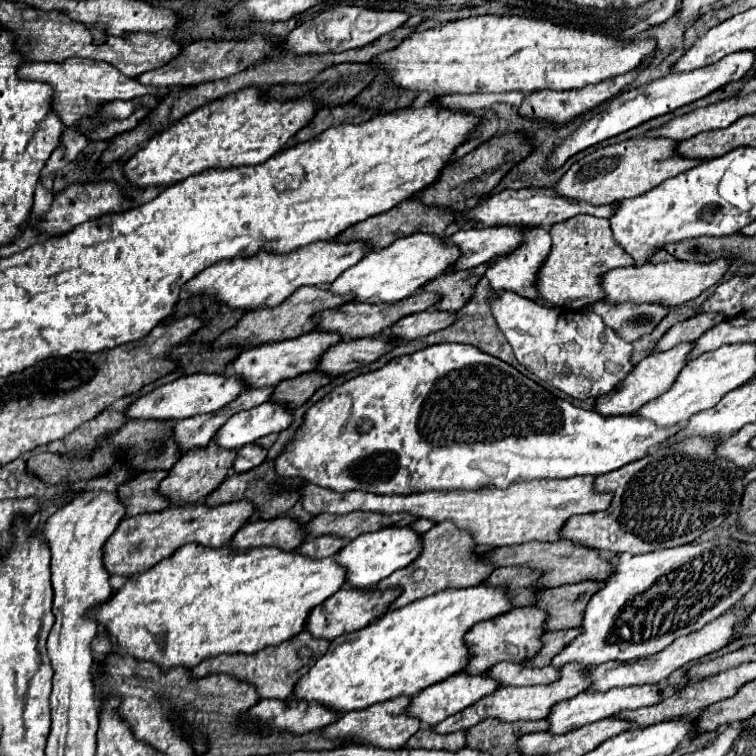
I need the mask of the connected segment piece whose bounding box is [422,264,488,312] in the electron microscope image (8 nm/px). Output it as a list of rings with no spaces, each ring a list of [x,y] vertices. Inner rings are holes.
[[[480,264],[472,270],[460,270],[460,272],[446,272],[440,274],[430,284],[424,284],[424,292],[440,294],[440,302],[436,302],[434,308],[446,310],[446,312],[458,312],[472,296],[474,284],[484,276],[488,264]]]

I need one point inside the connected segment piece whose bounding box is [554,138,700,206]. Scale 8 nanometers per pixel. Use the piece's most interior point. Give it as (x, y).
(625, 170)

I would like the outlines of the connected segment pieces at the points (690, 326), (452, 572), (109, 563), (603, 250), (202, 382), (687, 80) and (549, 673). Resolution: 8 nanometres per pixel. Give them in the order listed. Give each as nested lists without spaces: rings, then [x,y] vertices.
[[[708,312],[708,314],[698,314],[698,316],[694,316],[694,318],[688,318],[688,320],[684,320],[684,322],[678,322],[678,324],[674,324],[658,342],[656,342],[656,346],[654,346],[654,354],[656,352],[664,352],[664,350],[670,350],[670,348],[674,348],[674,346],[678,346],[678,344],[682,344],[682,342],[692,342],[692,340],[698,340],[708,328],[712,328],[714,324],[720,324],[722,320],[726,320],[724,318],[724,314],[712,314],[712,312]]]
[[[452,522],[434,524],[434,528],[424,532],[420,536],[420,540],[422,540],[422,552],[414,562],[400,568],[396,574],[380,580],[378,586],[370,588],[370,590],[382,590],[382,592],[388,588],[390,590],[400,588],[400,596],[390,604],[390,610],[404,608],[406,604],[410,604],[414,600],[432,596],[432,594],[448,590],[448,588],[476,586],[476,584],[484,582],[488,578],[488,574],[494,570],[494,566],[488,562],[476,562],[474,552],[472,552],[472,548],[474,548],[472,536],[464,530],[456,530]]]
[[[240,500],[236,504],[222,504],[220,508],[204,508],[204,504],[170,506],[160,512],[124,518],[104,544],[104,568],[110,574],[130,578],[152,568],[156,562],[168,558],[176,548],[188,542],[198,542],[210,548],[226,546],[230,544],[236,530],[250,518],[252,504],[248,504],[248,500]]]
[[[578,214],[570,220],[552,226],[550,236],[552,250],[538,270],[536,292],[544,302],[554,304],[558,308],[578,310],[580,306],[602,300],[604,292],[600,288],[600,276],[618,266],[632,266],[632,258],[622,252],[620,246],[614,244],[606,218]]]
[[[220,374],[182,376],[170,384],[158,386],[152,392],[136,398],[126,408],[126,418],[130,418],[130,420],[160,420],[160,422],[192,418],[198,414],[208,414],[208,412],[220,410],[222,406],[232,402],[242,390],[244,390],[244,384],[238,378],[226,378]]]
[[[744,50],[744,52],[734,52],[734,54],[728,54],[724,56],[720,62],[712,64],[712,66],[704,66],[696,72],[684,72],[684,74],[668,74],[660,80],[654,80],[646,86],[640,86],[640,88],[634,88],[634,90],[626,90],[622,92],[620,96],[616,96],[606,110],[602,110],[598,116],[594,116],[592,120],[584,122],[566,142],[562,142],[554,154],[548,158],[548,164],[552,168],[558,168],[562,166],[572,154],[580,152],[580,150],[586,150],[588,146],[594,146],[606,138],[612,138],[616,134],[622,134],[650,118],[656,118],[656,116],[662,116],[662,114],[668,114],[668,112],[674,112],[676,108],[680,106],[686,106],[686,104],[692,104],[708,94],[712,94],[714,90],[718,90],[720,86],[728,84],[728,82],[738,82],[746,76],[746,72],[752,68],[754,64],[754,52],[752,50]]]
[[[500,662],[492,666],[486,674],[496,680],[500,686],[532,686],[532,684],[550,684],[558,676],[558,668],[524,668],[512,662]]]

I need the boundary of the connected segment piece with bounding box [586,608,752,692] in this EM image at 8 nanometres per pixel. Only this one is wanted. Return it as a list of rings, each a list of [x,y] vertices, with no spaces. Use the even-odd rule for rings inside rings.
[[[746,608],[746,610],[736,610],[736,612],[726,612],[724,616],[708,622],[704,628],[688,634],[688,636],[682,636],[682,638],[676,638],[676,642],[668,644],[668,648],[656,652],[656,654],[650,654],[650,656],[644,656],[640,660],[632,660],[632,662],[616,662],[616,660],[610,660],[610,662],[604,662],[604,664],[598,664],[590,670],[586,670],[586,676],[592,680],[588,692],[606,692],[610,688],[618,688],[618,686],[638,686],[638,684],[664,684],[666,678],[680,666],[692,662],[692,660],[698,660],[714,650],[720,650],[722,646],[726,646],[732,638],[734,638],[734,626],[736,622],[740,622],[742,618],[748,616],[748,612],[752,612],[752,608]]]

